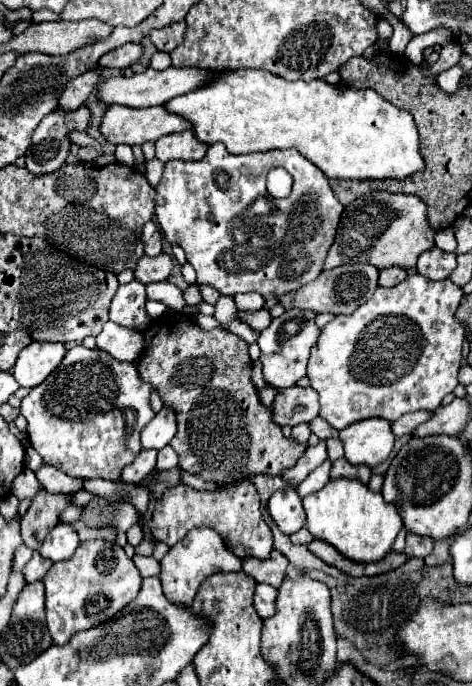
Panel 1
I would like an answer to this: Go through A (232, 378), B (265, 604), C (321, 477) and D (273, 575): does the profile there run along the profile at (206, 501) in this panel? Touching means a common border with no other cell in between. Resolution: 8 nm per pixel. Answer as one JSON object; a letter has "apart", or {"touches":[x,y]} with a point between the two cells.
{"A":{"touches":[238,481]},"B":"apart","C":"apart","D":{"touches":[258,557]}}

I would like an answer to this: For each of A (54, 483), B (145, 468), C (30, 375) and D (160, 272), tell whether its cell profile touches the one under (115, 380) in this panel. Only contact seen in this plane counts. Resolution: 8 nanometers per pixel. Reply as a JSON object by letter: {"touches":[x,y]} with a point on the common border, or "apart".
{"A":{"touches":[63,471]},"B":{"touches":[129,463]},"C":{"touches":[53,370]},"D":"apart"}

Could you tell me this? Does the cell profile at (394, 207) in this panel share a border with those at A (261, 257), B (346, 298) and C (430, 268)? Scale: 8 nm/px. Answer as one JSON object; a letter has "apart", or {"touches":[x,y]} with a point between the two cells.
{"A":{"touches":[333,238]},"B":{"touches":[353,263]},"C":{"touches":[421,253]}}

